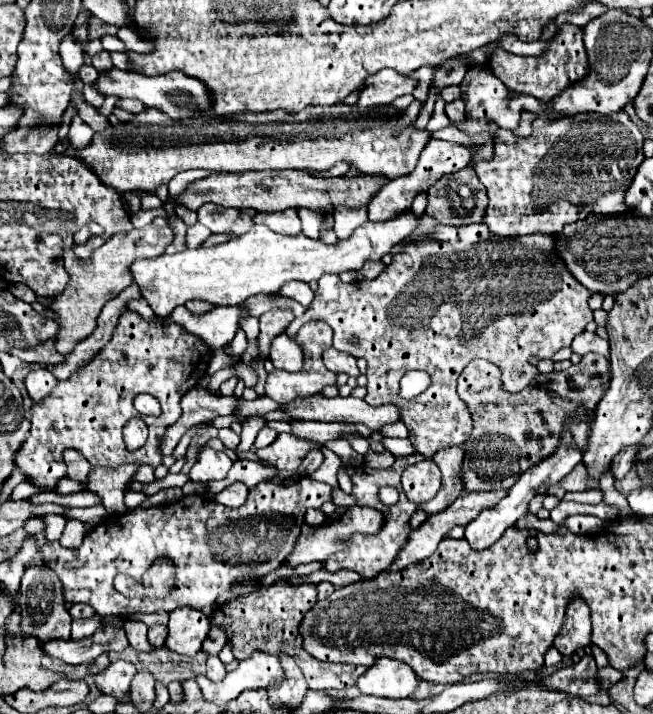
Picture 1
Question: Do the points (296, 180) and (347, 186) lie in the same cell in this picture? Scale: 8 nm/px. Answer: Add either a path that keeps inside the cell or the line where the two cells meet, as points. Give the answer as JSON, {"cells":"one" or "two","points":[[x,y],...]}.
{"cells":"one","points":[[321,186]]}

